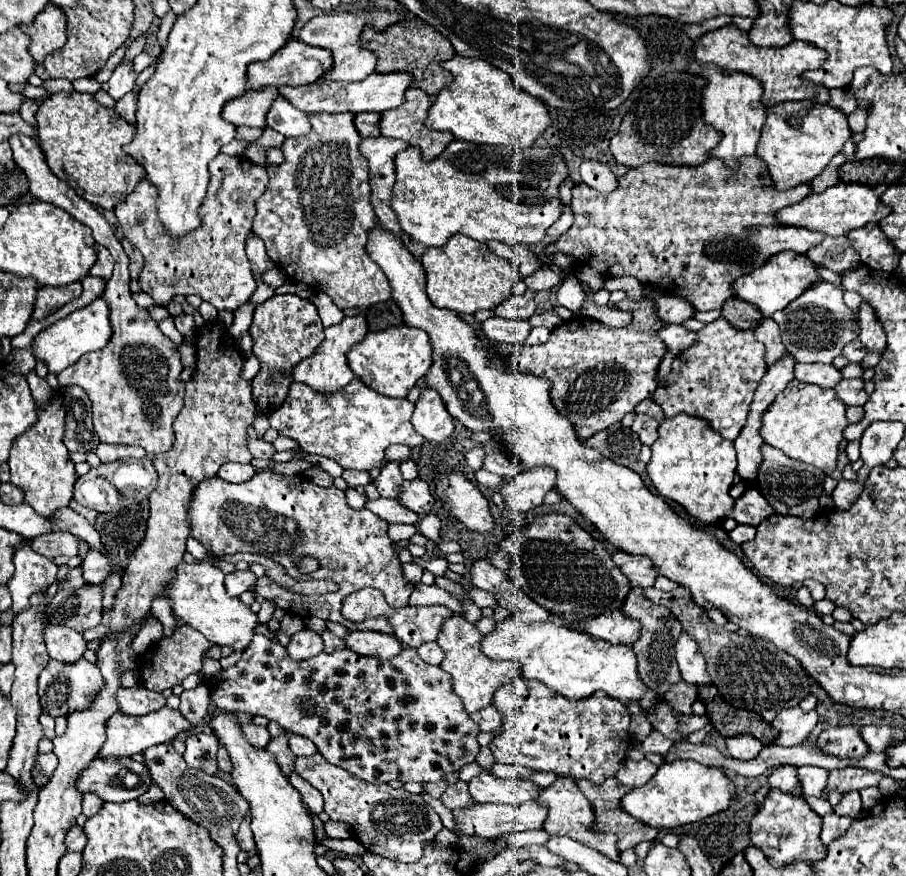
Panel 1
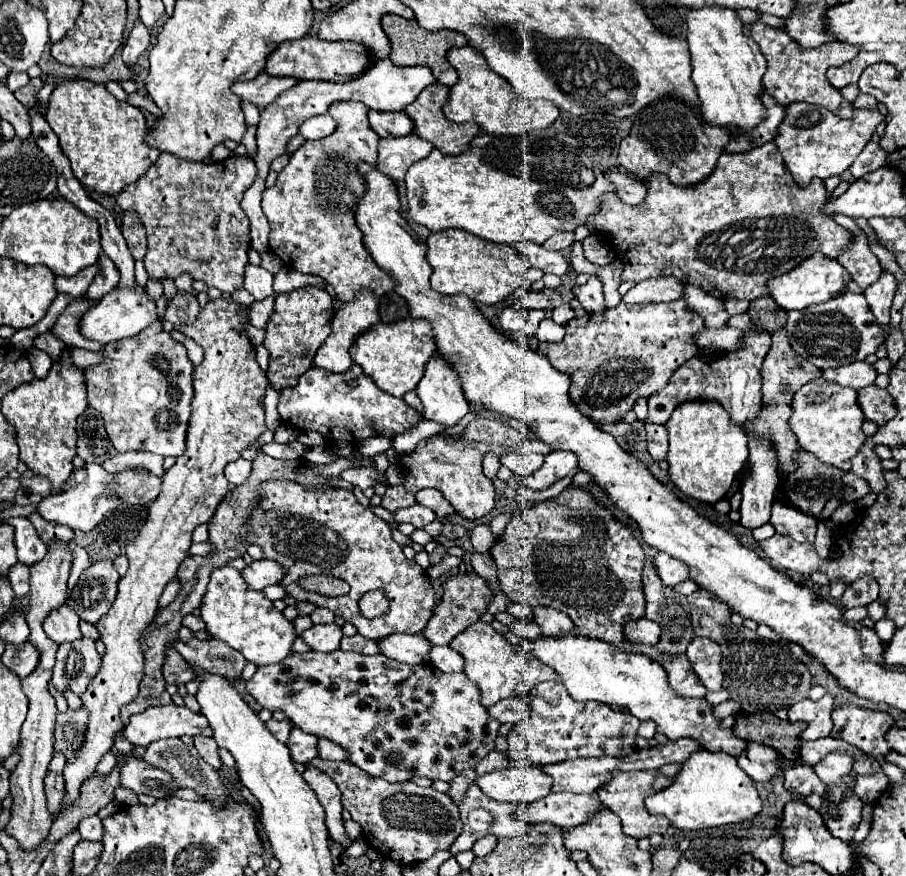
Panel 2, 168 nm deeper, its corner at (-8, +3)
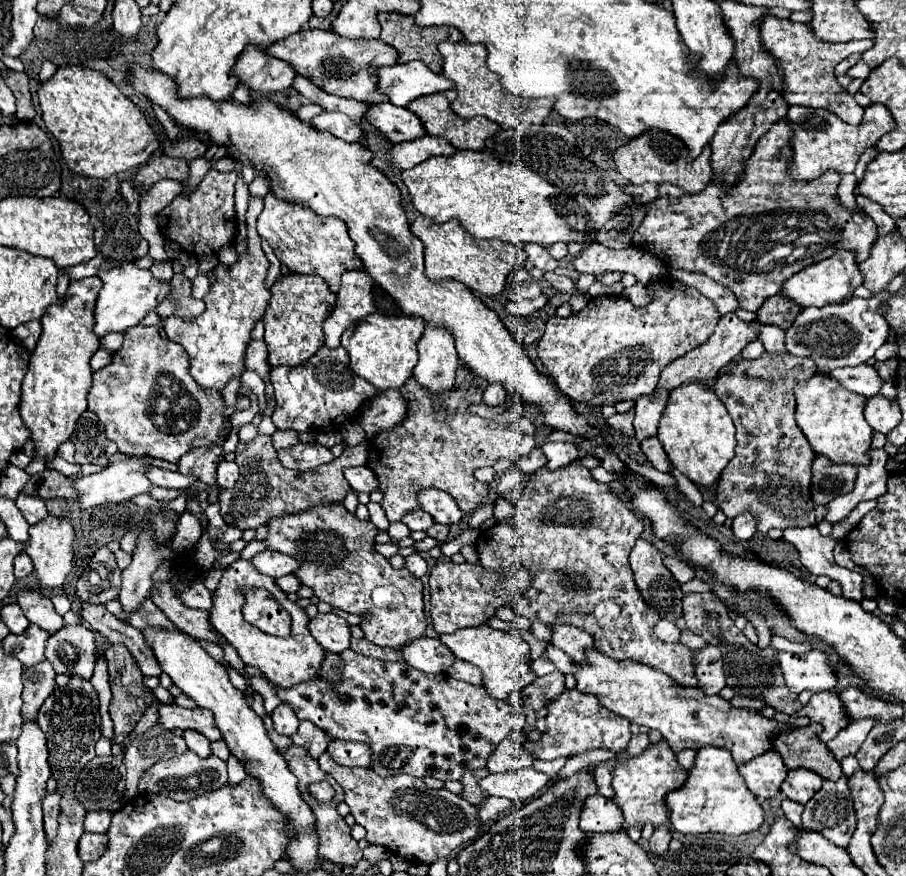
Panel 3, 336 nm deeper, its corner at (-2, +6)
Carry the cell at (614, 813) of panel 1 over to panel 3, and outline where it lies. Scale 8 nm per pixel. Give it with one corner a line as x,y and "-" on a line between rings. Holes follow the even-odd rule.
665,740
649,744
649,748
641,756
629,758
625,760
625,764
617,764
617,768
613,768
613,790
615,790
613,802
623,810
625,828
647,822
651,822
653,826
663,824
669,818
665,796
681,788
687,776
689,776
687,770
679,766
673,750
669,748
669,744
665,744

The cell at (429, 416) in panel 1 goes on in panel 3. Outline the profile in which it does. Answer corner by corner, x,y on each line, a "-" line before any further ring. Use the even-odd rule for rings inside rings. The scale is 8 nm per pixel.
425,324
423,336
417,344
419,362
413,370
417,382
429,392
445,392
455,384
457,350
449,330

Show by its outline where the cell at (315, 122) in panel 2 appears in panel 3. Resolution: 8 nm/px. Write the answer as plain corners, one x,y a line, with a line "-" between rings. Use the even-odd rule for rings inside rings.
321,112
311,120
311,124
317,130
331,132
333,136
347,140
347,142
361,142
363,140
363,128
355,124
347,114
343,112

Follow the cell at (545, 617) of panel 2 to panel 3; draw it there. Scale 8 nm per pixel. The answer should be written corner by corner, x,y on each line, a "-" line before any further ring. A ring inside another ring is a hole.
553,626
553,646
561,648
575,662
585,664
585,648
593,648
593,638
575,626

